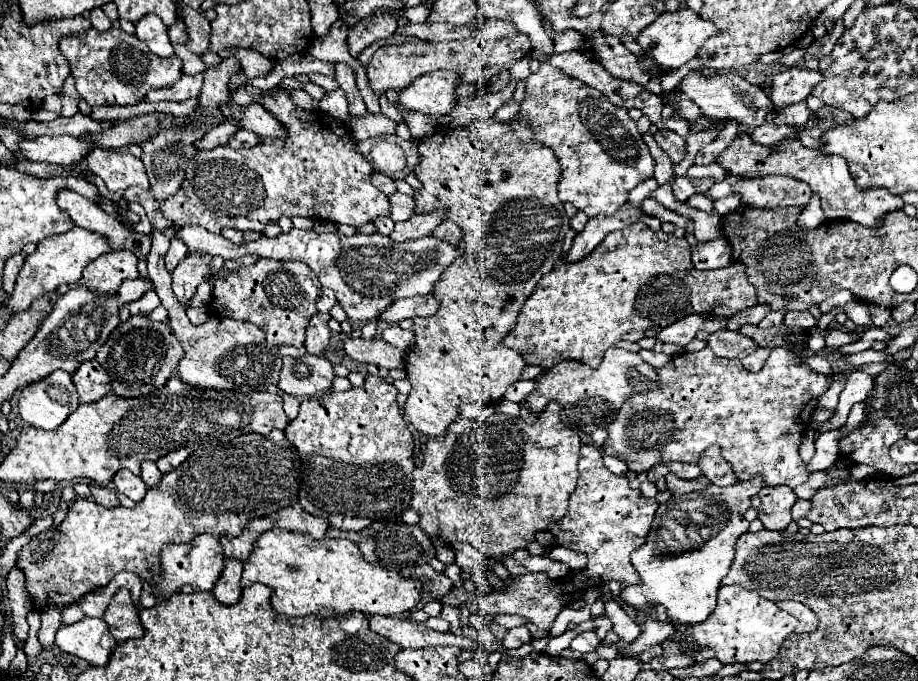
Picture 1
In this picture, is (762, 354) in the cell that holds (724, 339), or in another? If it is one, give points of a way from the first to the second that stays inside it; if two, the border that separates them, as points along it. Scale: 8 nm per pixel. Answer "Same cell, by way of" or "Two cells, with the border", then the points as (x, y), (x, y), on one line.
Two cells, with the border (741, 360), (744, 359), (744, 357), (751, 355), (753, 352), (755, 352), (756, 349), (759, 348)

